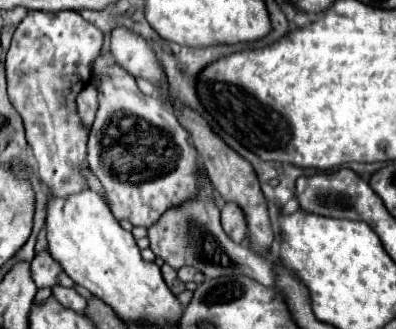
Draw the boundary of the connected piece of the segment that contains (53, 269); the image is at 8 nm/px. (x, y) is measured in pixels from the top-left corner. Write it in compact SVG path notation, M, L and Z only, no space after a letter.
M41 252L31 262L31 278L37 288L53 288L53 286L75 286L75 282L61 270L61 266L51 260L49 252Z

